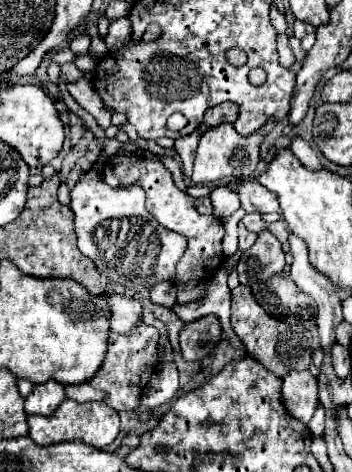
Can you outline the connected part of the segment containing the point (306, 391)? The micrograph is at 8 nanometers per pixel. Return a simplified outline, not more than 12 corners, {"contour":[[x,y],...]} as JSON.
{"contour":[[310,370],[284,378],[282,400],[300,422],[318,408],[316,376]]}

